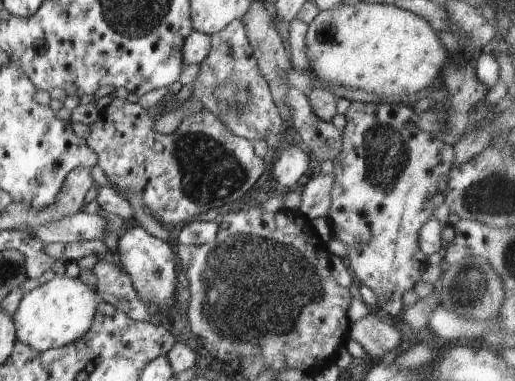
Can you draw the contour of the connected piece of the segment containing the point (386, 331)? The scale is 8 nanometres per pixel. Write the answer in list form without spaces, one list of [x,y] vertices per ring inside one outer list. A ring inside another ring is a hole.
[[[373,309],[368,316],[351,323],[348,340],[356,341],[370,356],[382,359],[388,351],[396,350],[403,337],[393,323]]]

